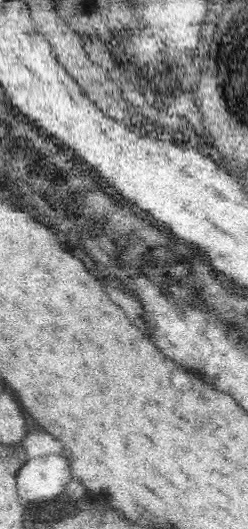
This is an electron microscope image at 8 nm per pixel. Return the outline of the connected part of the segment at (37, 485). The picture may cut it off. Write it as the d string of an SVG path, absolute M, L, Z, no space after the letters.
M50 453L43 457L28 459L17 472L16 486L21 501L24 503L29 501L49 500L61 493L65 492L65 485L71 481L72 475L70 472L69 462L63 459L59 453Z

